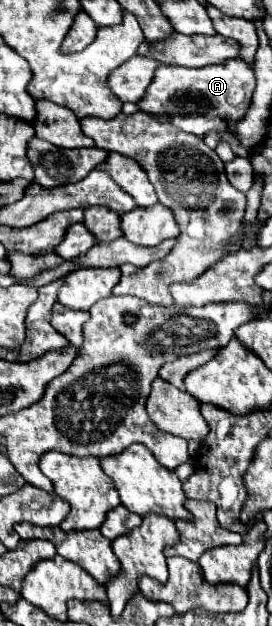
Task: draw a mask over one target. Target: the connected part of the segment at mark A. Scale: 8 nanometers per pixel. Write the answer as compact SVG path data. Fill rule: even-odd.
M231 60L203 68L161 66L155 72L151 86L147 88L147 98L143 98L143 102L137 102L137 106L139 110L153 116L167 114L175 128L203 138L209 130L215 130L215 120L233 124L243 118L251 104L254 90L253 66L247 66L245 60Z

